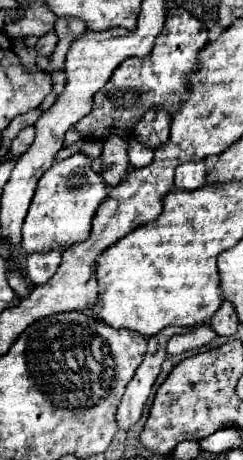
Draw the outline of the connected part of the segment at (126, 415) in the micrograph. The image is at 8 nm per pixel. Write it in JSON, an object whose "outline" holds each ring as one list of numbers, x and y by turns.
{"outline":[[189,326,189,328,163,328,159,334,149,338,149,346,147,346,147,354,141,362,141,366,137,368,135,376,131,378,131,382,125,388,123,400,119,404,119,428,129,430,143,412,143,406,149,398,149,392,161,372,161,364,165,360,165,344,171,336,175,336,177,332,193,332,197,326]]}

